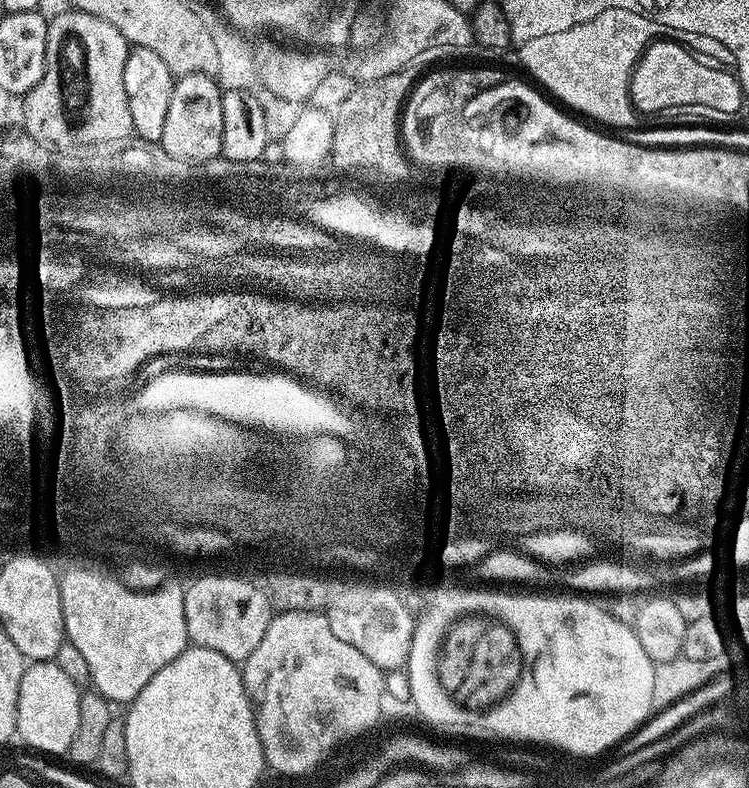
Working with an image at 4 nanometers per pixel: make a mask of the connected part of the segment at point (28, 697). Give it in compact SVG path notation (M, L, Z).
M38 660L29 663L22 674L16 703L16 736L24 739L29 749L40 754L67 753L74 742L74 730L78 730L78 702L81 685L70 682L55 662Z

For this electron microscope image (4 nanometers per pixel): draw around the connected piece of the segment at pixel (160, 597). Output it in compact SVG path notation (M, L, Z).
M72 572L60 580L64 635L67 643L78 646L86 658L92 674L91 687L109 702L131 702L162 666L189 647L184 588L163 586L135 592L127 588L127 583L108 576L100 572Z

